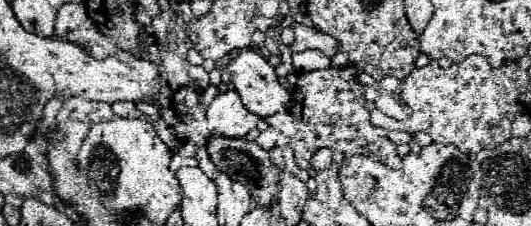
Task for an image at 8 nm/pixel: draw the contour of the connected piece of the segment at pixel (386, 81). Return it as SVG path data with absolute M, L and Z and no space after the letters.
M385 75L383 81L379 83L379 89L381 89L383 93L387 93L387 95L395 95L395 93L399 91L399 87L401 87L401 83L399 83L395 77L389 77L389 75Z

